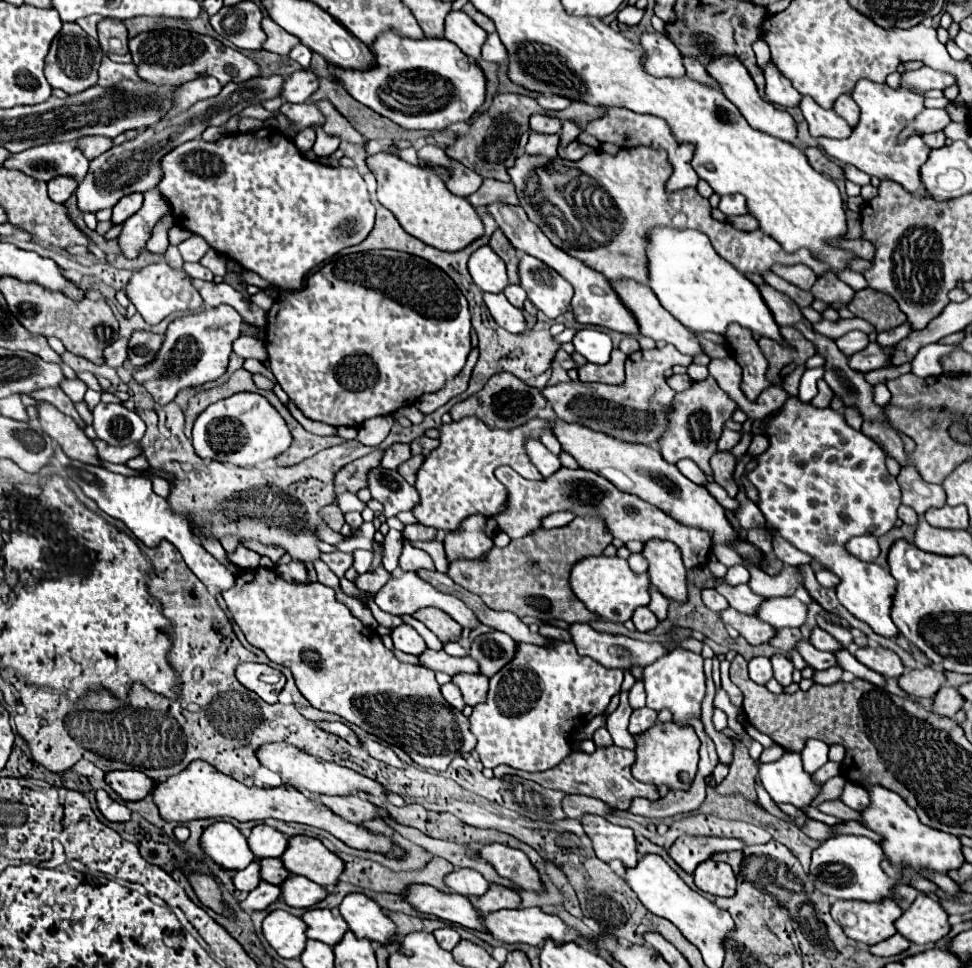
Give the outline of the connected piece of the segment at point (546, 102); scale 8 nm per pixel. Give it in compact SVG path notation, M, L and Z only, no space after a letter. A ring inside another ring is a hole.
M545 94L545 96L539 96L539 98L537 98L537 104L541 104L543 110L565 110L571 102L565 100L563 96L551 96L551 94Z

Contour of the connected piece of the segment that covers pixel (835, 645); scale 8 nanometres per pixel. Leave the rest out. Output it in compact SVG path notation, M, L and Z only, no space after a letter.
M813 628L813 632L811 632L811 644L817 648L817 650L825 650L825 652L837 652L837 650L843 650L843 646L831 636L831 634L827 634L825 630L821 630L821 628Z

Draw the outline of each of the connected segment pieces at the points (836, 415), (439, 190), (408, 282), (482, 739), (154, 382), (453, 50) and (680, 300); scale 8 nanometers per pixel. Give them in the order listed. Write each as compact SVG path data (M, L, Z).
M797 396L787 398L781 412L771 418L765 436L769 438L771 446L765 454L759 456L757 468L749 472L747 478L759 490L759 510L767 520L769 532L773 536L783 536L795 548L807 552L827 570L835 572L841 578L841 584L837 586L837 598L855 618L869 624L879 636L897 638L899 632L891 620L891 604L895 592L895 580L891 572L877 564L857 560L843 546L853 536L883 536L893 528L897 520L901 490L897 480L887 472L883 450L859 430L853 430L845 422L843 412L831 408L813 408L811 404L803 404Z
M375 154L367 158L369 168L377 178L377 200L395 214L407 234L419 238L427 246L443 252L459 252L485 234L483 222L467 198L455 196L445 188L445 182L431 170L403 162L391 154Z
M397 250L347 254L347 256L333 258L323 268L313 272L301 290L279 292L279 296L273 302L273 308L267 312L265 346L267 346L267 354L269 354L267 362L269 362L269 368L275 376L275 380L285 390L289 400L307 418L325 422L331 426L359 426L373 416L389 416L389 414L395 414L403 406L411 406L421 394L437 392L445 386L447 380L457 376L461 372L461 368L465 366L465 360L471 352L471 314L469 314L467 300L459 292L455 282L445 272L441 272L437 266L429 264L427 260L421 260L417 256L407 256L405 252L397 252Z
M553 640L551 646L539 648L533 644L519 644L517 656L489 680L489 694L485 704L477 704L469 718L471 732L477 738L477 754L485 768L507 764L515 770L543 772L557 766L569 752L569 740L575 728L585 726L595 716L603 714L611 698L621 692L623 670L611 670L597 664L593 658L579 656L573 644Z
M225 304L217 308L205 308L201 314L179 316L169 324L157 360L147 364L143 370L133 372L133 378L145 386L157 404L165 406L177 396L181 388L199 386L225 374L229 356L233 352L231 346L241 336L241 326L243 320L239 312Z
M383 32L381 38L369 44L375 56L375 66L369 70L341 70L329 64L329 72L343 84L343 88L361 104L377 114L389 118L407 130L445 130L453 122L467 122L473 112L485 102L485 76L479 66L469 60L453 42L445 38L405 38L399 32Z
M651 228L647 232L647 268L649 268L649 288L655 292L663 308L669 308L669 314L675 316L683 326L687 326L693 332L717 332L723 334L725 328L731 322L737 322L745 328L751 328L759 336L767 336L775 342L783 344L783 338L779 334L779 326L773 320L773 314L769 312L767 304L763 302L759 288L749 282L737 268L733 268L729 262L725 262L717 252L713 250L709 238L697 230L675 230L675 228Z

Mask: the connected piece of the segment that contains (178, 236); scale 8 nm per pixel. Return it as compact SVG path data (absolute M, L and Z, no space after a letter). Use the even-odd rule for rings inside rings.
M175 226L175 228L171 228L168 232L168 239L171 242L171 245L177 246L177 244L181 244L183 240L187 240L187 238L191 238L193 234L189 232L189 230L185 230L185 228L181 228L181 226Z

